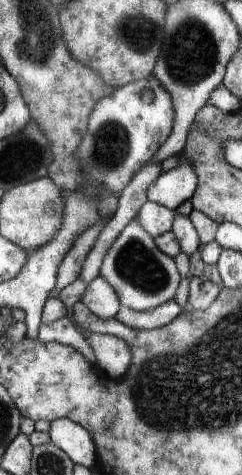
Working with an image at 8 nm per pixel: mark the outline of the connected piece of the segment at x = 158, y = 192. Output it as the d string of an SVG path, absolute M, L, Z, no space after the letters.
M182 152L178 156L179 166L162 173L147 190L147 201L160 204L172 211L192 199L198 183L193 163L186 156L186 152Z

